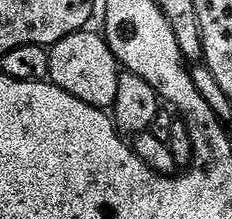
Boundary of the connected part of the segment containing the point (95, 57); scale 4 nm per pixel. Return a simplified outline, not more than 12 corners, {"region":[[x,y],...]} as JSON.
{"region":[[102,34],[50,48],[50,82],[114,108],[121,68]]}

